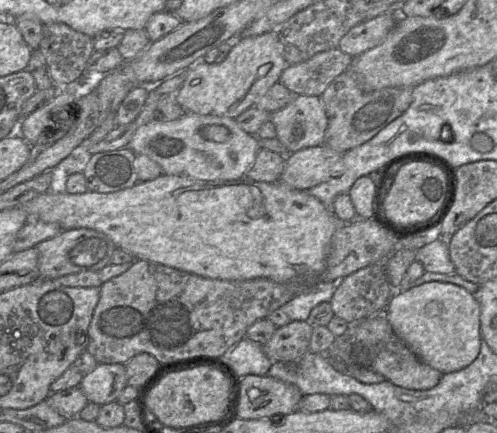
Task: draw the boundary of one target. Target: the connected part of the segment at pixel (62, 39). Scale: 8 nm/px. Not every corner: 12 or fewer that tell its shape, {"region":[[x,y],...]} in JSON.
{"region":[[43,24],[38,48],[52,79],[66,85],[87,69],[93,38]]}

